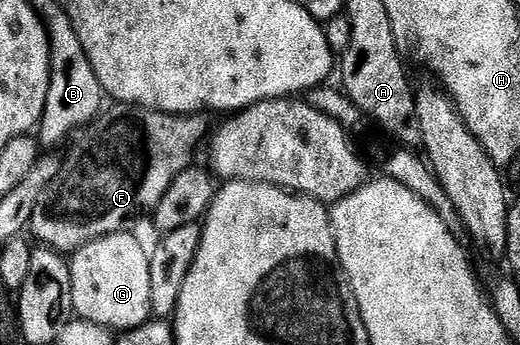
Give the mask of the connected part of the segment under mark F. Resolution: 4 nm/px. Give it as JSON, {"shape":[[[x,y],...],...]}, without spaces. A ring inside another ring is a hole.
{"shape":[[[123,104],[113,105],[113,110],[105,109],[103,113],[91,125],[83,131],[84,139],[77,144],[72,150],[72,155],[66,158],[61,165],[58,176],[54,176],[54,180],[50,184],[50,188],[46,188],[46,192],[42,192],[42,200],[38,200],[38,208],[34,208],[34,216],[32,217],[32,225],[30,234],[33,239],[41,247],[48,247],[51,250],[57,250],[64,256],[71,256],[76,253],[78,248],[82,248],[86,244],[90,244],[99,238],[105,238],[111,234],[122,234],[133,229],[135,222],[140,222],[144,217],[151,215],[158,208],[158,204],[162,200],[162,196],[166,196],[166,192],[170,188],[170,184],[174,184],[174,180],[182,172],[186,172],[189,166],[193,165],[196,149],[205,145],[206,139],[210,134],[210,126],[208,130],[208,122],[203,113],[186,114],[177,116],[174,114],[164,114],[161,110],[145,110],[143,106],[126,106]]]}

